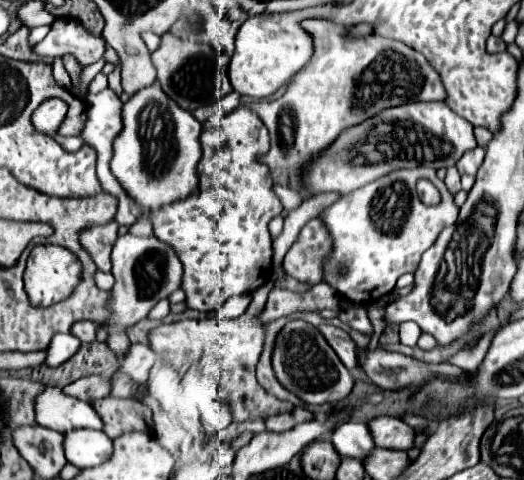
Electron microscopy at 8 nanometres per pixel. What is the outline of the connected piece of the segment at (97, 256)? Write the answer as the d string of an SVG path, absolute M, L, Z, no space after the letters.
M113 220L107 226L97 226L97 228L89 228L81 234L81 244L83 248L91 254L93 262L97 264L97 268L101 272L111 272L111 246L117 240L117 230L119 224Z

